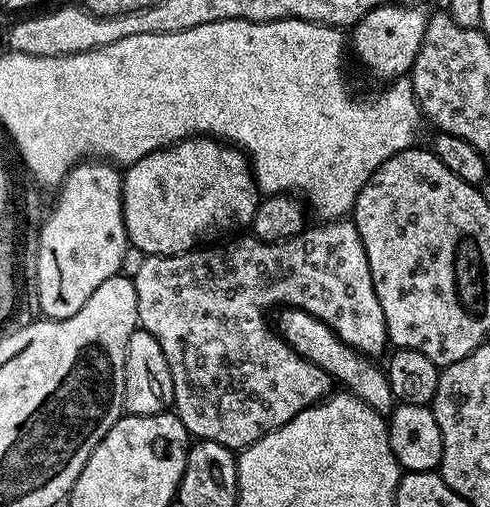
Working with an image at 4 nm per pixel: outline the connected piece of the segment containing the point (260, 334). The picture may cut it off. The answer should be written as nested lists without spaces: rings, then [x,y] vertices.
[[[330,219],[325,223],[318,223],[322,225],[314,225],[311,227],[303,228],[301,233],[296,233],[292,237],[286,238],[284,241],[259,241],[257,237],[253,235],[247,235],[247,237],[242,237],[239,241],[230,241],[226,246],[221,249],[220,246],[214,245],[211,249],[206,249],[207,247],[199,247],[196,249],[189,249],[187,253],[177,253],[176,255],[164,255],[163,257],[151,257],[149,255],[143,256],[141,258],[142,262],[138,265],[138,270],[132,273],[132,280],[134,286],[136,287],[136,299],[138,300],[138,323],[141,328],[146,329],[149,333],[154,336],[156,343],[160,343],[160,348],[164,350],[164,359],[168,359],[168,367],[172,371],[172,387],[174,388],[174,404],[172,406],[173,412],[178,414],[180,423],[184,423],[187,434],[191,438],[200,441],[215,441],[220,443],[224,447],[228,447],[231,451],[241,451],[248,448],[252,443],[256,443],[264,435],[268,435],[272,431],[276,431],[280,427],[284,427],[284,423],[288,423],[296,415],[300,415],[300,411],[304,411],[309,405],[317,405],[319,401],[323,400],[331,392],[330,385],[332,386],[332,378],[327,375],[327,373],[320,367],[313,365],[311,361],[305,361],[299,353],[294,349],[290,348],[281,337],[278,336],[277,332],[266,322],[266,317],[262,312],[265,309],[270,309],[273,305],[278,305],[277,307],[289,307],[291,309],[303,309],[308,311],[316,319],[323,321],[328,327],[332,327],[334,334],[338,336],[344,343],[348,343],[352,348],[358,353],[365,353],[366,356],[375,359],[381,358],[381,353],[385,354],[388,349],[388,338],[386,335],[386,324],[384,323],[384,311],[380,308],[380,299],[376,299],[376,287],[372,287],[372,271],[368,271],[368,257],[364,251],[364,243],[360,239],[360,235],[356,231],[353,220],[350,219]]]

